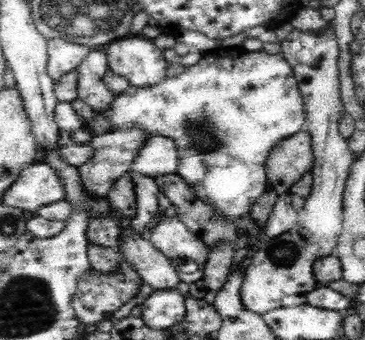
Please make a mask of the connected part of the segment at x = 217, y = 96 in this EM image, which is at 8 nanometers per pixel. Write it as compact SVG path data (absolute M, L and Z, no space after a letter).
M242 44L238 46L229 46L216 48L214 54L201 58L198 64L194 66L182 66L180 64L168 63L167 64L167 76L164 77L159 84L152 85L148 88L138 88L130 86L127 90L120 95L115 96L115 100L111 104L111 108L108 110L103 110L102 113L96 113L94 118L91 120L82 120L82 117L78 116L76 110L72 107L72 104L68 102L59 102L55 109L55 122L58 123L60 132L74 133L78 129L83 129L93 136L102 136L102 134L108 134L110 132L116 132L118 130L130 130L130 128L138 128L139 131L148 132L153 136L164 136L174 140L176 148L178 148L178 176L182 179L186 179L186 183L190 185L190 190L194 191L194 196L198 200L202 200L205 204L210 204L211 208L215 209L215 213L218 216L223 216L226 222L234 223L237 220L242 220L246 216L251 207L255 204L257 198L260 194L266 191L268 187L268 175L266 172L266 159L268 154L277 146L282 140L289 138L296 134L296 132L301 132L304 127L304 122L306 119L306 112L304 109L303 97L301 96L301 91L299 90L299 85L297 79L295 78L293 69L282 53L270 54L267 52L255 51L249 52L244 49Z

